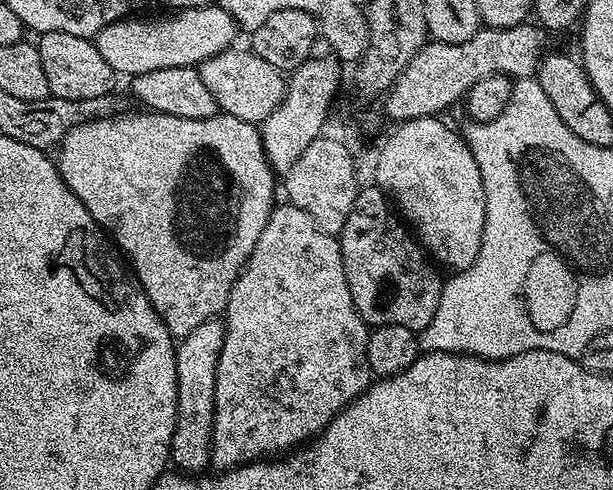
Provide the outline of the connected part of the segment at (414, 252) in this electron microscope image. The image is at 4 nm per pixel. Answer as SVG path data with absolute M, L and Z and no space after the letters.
M369 185L359 189L340 235L344 272L352 300L367 327L401 324L403 328L420 332L428 320L436 316L443 275L433 270L435 267L427 251L396 213L391 199L377 185Z

